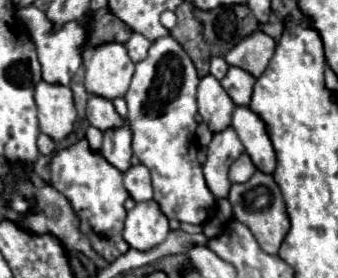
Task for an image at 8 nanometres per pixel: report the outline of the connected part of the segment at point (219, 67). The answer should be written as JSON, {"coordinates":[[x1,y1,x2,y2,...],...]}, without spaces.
{"coordinates":[[213,57,211,59,211,75,213,77,223,79,227,75,227,69,229,69,229,65,227,65,227,61,223,57]]}

